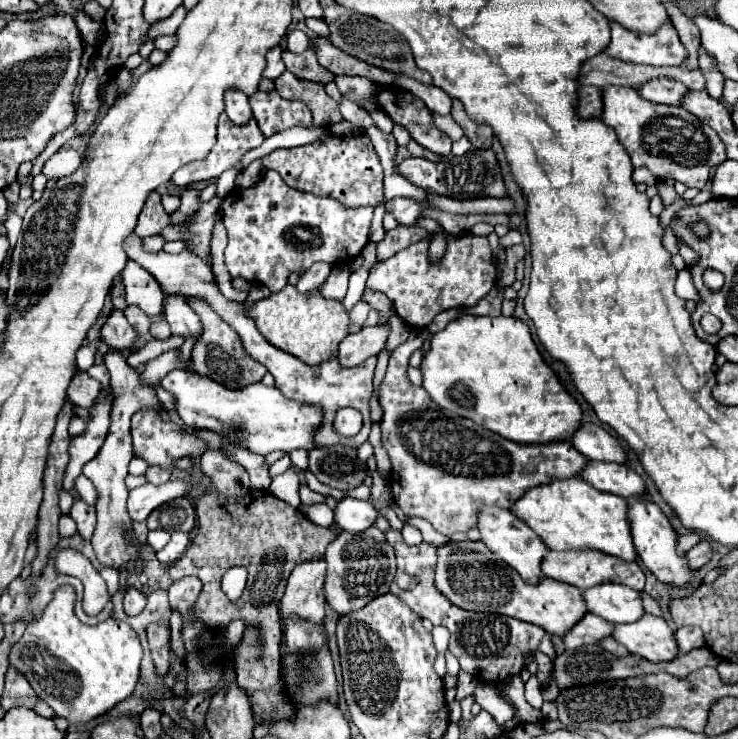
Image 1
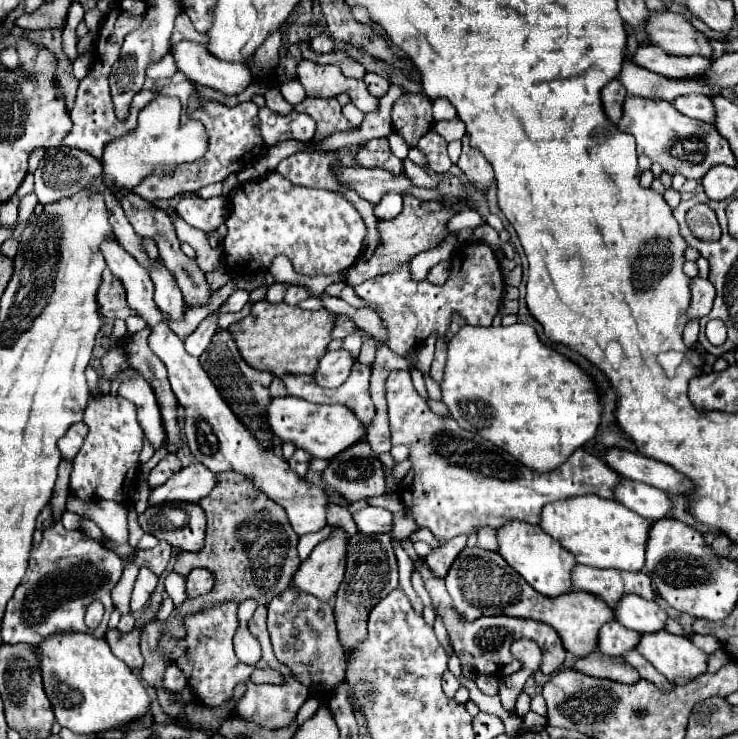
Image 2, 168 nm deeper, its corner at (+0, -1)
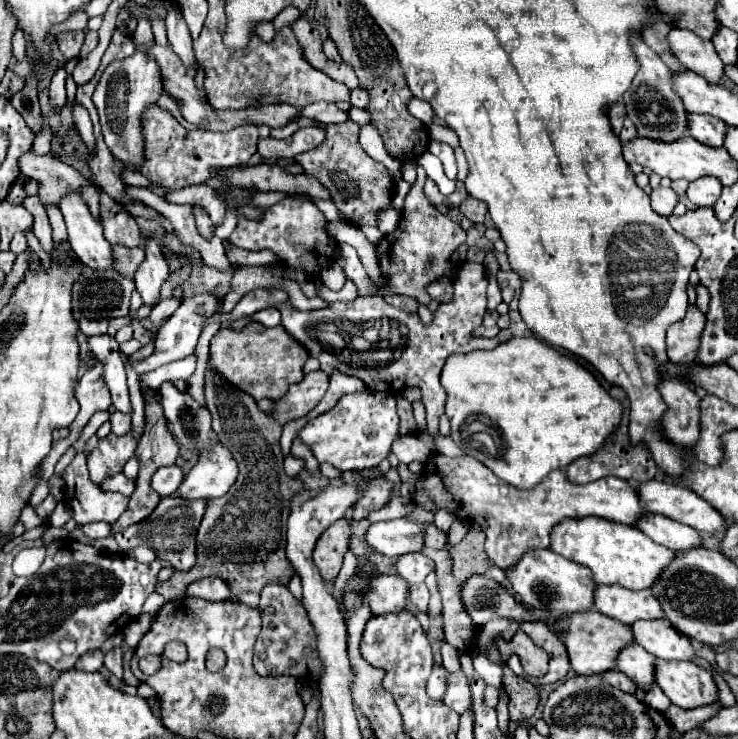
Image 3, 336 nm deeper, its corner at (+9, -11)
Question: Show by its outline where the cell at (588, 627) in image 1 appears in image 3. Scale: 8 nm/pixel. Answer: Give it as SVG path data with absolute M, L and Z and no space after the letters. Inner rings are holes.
M628 643L616 657L616 667L624 675L628 675L640 689L648 687L648 683L654 683L654 671L652 671L654 655L644 651L638 643Z

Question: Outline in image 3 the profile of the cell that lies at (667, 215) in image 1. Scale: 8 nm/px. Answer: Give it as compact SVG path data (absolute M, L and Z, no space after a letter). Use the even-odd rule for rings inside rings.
M664 187L654 189L650 199L652 199L652 209L664 217L668 217L672 213L674 205L678 203L678 195L672 189L664 189Z

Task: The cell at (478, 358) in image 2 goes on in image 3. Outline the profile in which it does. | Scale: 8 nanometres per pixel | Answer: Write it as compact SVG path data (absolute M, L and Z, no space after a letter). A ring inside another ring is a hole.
M512 337L490 351L454 353L442 369L440 383L448 395L446 415L452 423L450 437L454 443L466 455L492 469L500 479L524 491L534 489L552 469L564 469L574 459L598 451L622 417L620 403L604 391L590 371L536 337Z

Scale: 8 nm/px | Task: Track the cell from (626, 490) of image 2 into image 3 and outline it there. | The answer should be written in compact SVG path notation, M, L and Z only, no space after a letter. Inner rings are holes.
M646 513L636 521L636 529L640 529L644 535L648 535L652 541L672 549L672 551L684 551L692 547L700 547L702 539L696 529L682 525L674 519L666 519L658 513Z

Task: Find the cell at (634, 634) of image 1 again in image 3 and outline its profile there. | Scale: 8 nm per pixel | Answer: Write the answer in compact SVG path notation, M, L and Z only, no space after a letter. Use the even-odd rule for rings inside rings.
M654 659L654 679L668 699L684 709L718 701L718 689L710 671L700 669L692 661Z

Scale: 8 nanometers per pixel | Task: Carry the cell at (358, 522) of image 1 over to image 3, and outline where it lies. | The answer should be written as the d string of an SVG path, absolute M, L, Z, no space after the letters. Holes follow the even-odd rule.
M406 517L394 521L378 521L368 527L366 543L382 555L400 557L404 553L422 549L422 529L422 523L414 523Z

